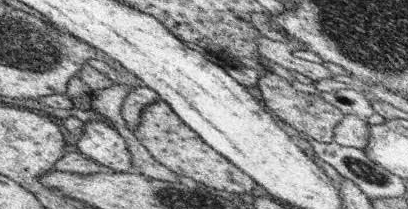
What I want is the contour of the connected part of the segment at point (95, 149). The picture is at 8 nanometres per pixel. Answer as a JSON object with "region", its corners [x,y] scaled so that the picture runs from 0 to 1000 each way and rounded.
{"region":[[[211,584],[191,708],[201,742],[279,823],[326,813],[324,742],[304,656],[255,584]]]}

